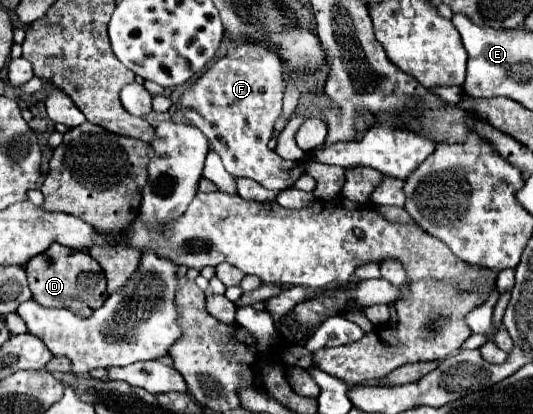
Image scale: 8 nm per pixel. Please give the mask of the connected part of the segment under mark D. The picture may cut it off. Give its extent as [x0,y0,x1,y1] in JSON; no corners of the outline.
[26,244,106,318]

